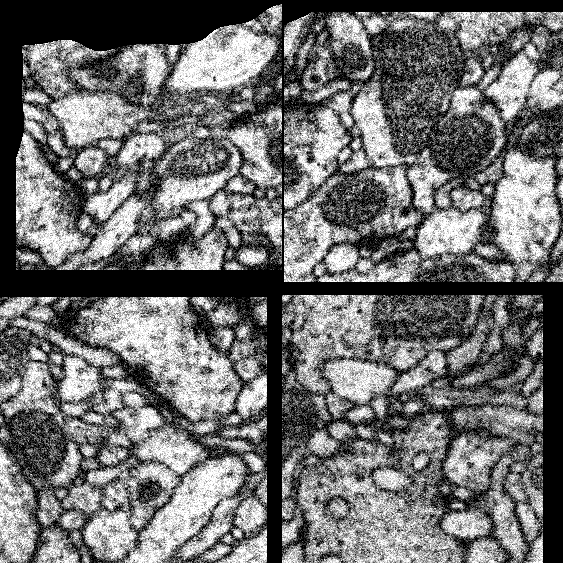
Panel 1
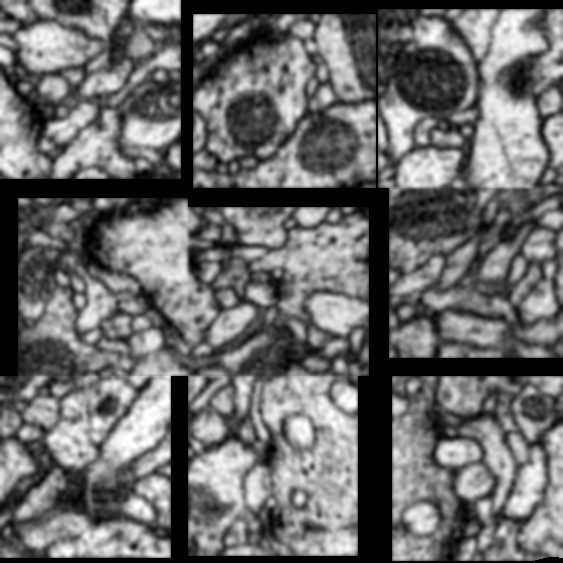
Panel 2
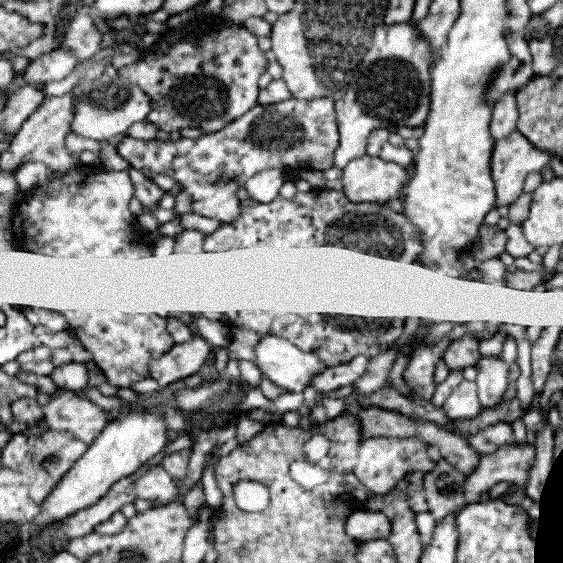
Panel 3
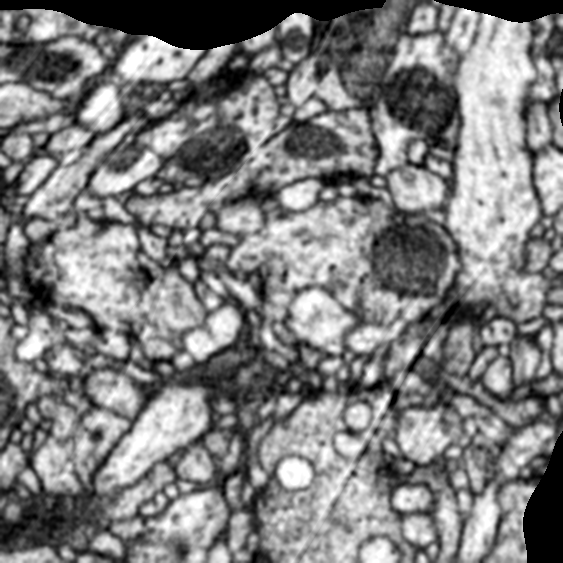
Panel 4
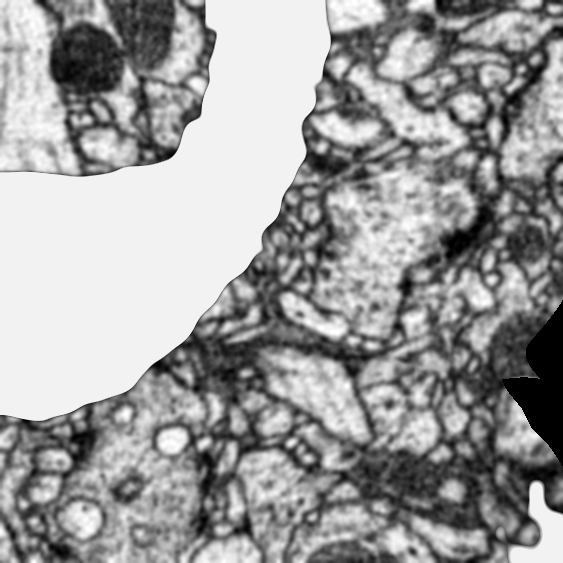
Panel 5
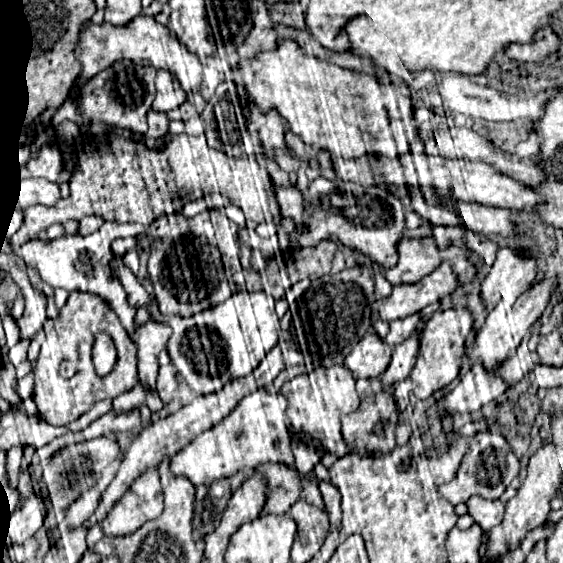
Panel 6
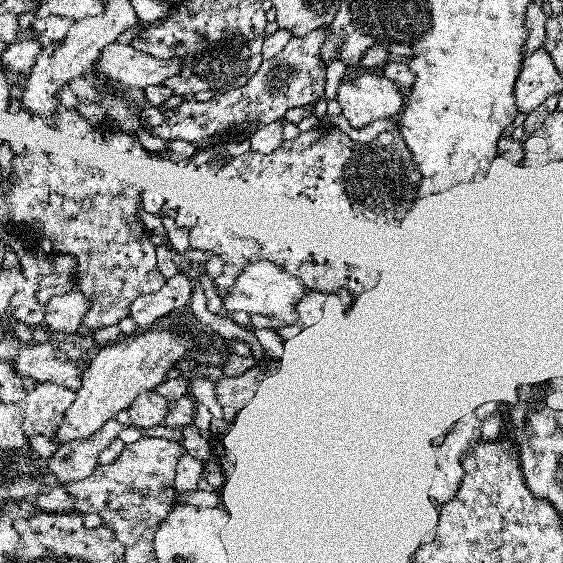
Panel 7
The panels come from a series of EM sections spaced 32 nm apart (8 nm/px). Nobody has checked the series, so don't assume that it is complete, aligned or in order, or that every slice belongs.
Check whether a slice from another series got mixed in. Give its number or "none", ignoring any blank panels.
6

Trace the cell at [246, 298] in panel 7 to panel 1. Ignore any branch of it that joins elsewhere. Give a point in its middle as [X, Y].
[357, 381]

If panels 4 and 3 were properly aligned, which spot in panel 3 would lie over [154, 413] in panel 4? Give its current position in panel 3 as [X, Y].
[111, 435]

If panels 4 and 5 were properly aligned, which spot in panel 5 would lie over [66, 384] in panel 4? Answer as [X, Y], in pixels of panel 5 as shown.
[445, 338]

